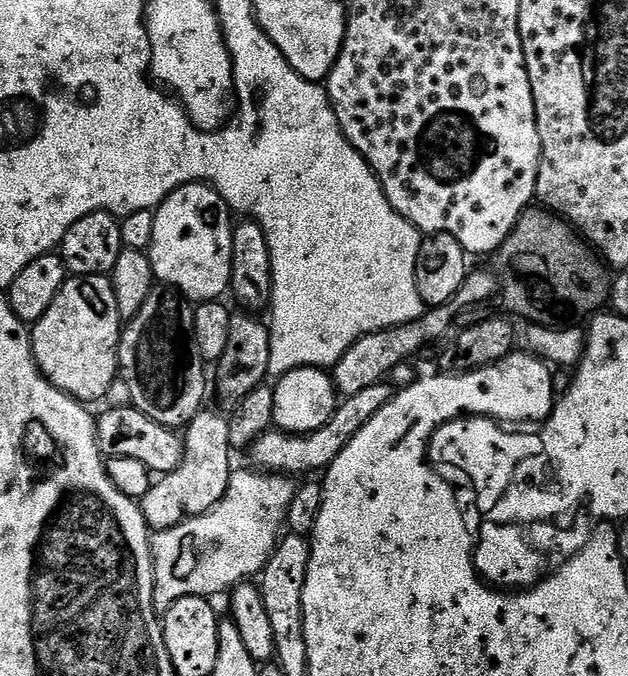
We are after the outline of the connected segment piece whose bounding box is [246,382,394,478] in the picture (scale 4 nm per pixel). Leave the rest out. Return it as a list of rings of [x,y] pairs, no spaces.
[[[381,382],[374,386],[366,386],[366,390],[358,390],[358,394],[345,396],[339,401],[334,414],[318,430],[308,432],[304,436],[296,436],[292,432],[269,430],[261,433],[247,449],[246,455],[252,459],[251,467],[265,474],[287,474],[296,478],[299,472],[316,472],[327,469],[328,465],[338,458],[338,454],[350,442],[356,431],[366,422],[372,420],[374,414],[386,404],[394,394]]]

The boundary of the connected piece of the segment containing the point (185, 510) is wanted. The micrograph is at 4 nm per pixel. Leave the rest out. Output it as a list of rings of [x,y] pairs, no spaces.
[[[201,410],[189,420],[182,432],[184,441],[184,457],[173,472],[165,472],[153,483],[147,494],[139,501],[149,529],[161,532],[173,528],[192,516],[210,510],[224,497],[228,483],[232,481],[234,465],[228,457],[228,422],[216,412]]]

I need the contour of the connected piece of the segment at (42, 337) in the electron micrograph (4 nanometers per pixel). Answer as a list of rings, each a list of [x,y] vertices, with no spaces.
[[[69,275],[58,290],[54,302],[50,302],[50,310],[46,310],[46,314],[42,314],[42,318],[31,325],[30,331],[36,365],[53,386],[81,402],[104,400],[108,387],[118,377],[118,349],[122,331],[118,302],[108,276]]]

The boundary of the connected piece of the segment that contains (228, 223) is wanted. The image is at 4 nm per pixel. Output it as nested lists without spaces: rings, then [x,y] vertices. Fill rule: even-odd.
[[[197,182],[175,188],[154,212],[154,234],[146,250],[153,277],[161,285],[176,289],[189,301],[219,301],[232,282],[233,227],[233,213],[207,184]]]

